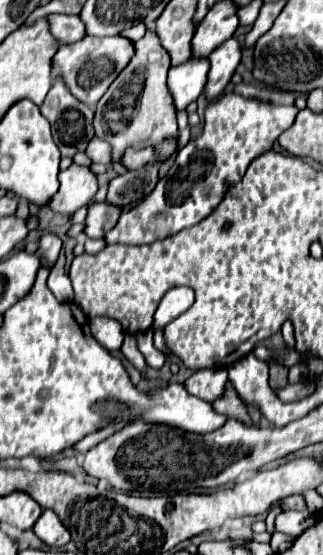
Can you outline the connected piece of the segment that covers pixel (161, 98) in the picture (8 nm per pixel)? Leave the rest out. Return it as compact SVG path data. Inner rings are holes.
M148 28L144 38L134 42L132 60L116 76L116 80L110 84L106 94L100 98L94 114L96 136L112 144L114 162L118 162L120 152L124 152L124 148L128 146L136 150L148 148L158 144L166 136L174 136L178 132L176 108L166 84L168 68L170 68L170 56L160 44L156 30Z

